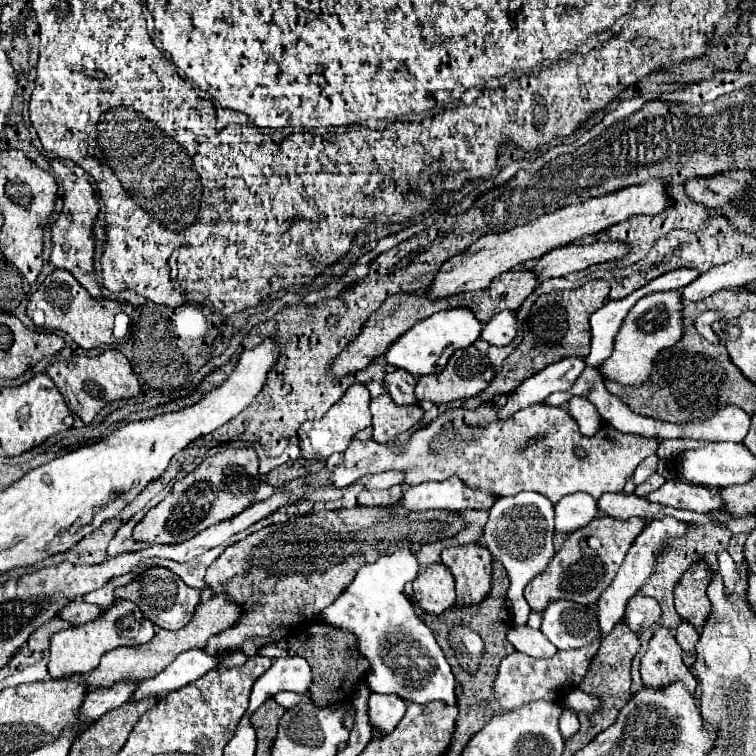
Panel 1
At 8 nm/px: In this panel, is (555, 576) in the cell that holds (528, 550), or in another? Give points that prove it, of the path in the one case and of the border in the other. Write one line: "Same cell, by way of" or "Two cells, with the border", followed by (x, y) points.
Two cells, with the border (531, 610), (524, 597), (525, 588), (528, 586), (528, 583), (532, 582), (532, 579), (548, 570), (548, 565), (552, 562), (555, 552)

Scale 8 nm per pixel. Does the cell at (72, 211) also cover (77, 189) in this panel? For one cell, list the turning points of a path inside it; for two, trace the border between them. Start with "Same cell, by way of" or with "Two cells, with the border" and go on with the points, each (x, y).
Same cell, by way of (72, 200)

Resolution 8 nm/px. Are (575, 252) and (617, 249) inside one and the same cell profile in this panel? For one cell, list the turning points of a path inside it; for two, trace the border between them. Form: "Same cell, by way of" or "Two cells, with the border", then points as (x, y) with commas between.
Same cell, by way of (596, 252)

